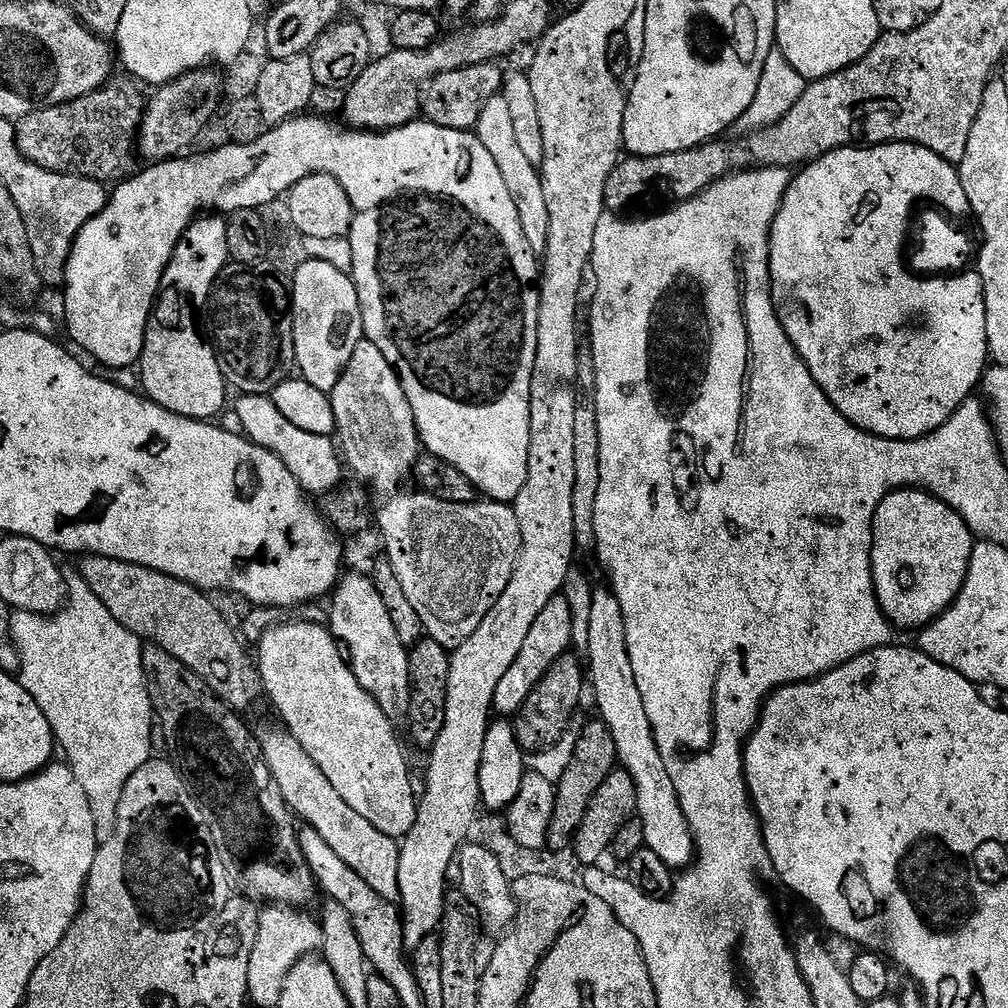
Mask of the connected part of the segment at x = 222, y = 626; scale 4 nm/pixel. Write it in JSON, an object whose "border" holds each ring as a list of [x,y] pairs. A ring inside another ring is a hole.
{"border":[[[85,555],[78,568],[78,574],[83,578],[90,590],[102,598],[102,606],[114,614],[122,626],[131,630],[133,636],[140,637],[141,641],[151,642],[166,650],[166,654],[174,654],[178,662],[182,662],[187,668],[192,668],[214,694],[221,696],[231,708],[244,714],[251,704],[262,700],[264,683],[260,680],[260,669],[257,661],[248,657],[249,649],[245,641],[238,635],[237,629],[228,625],[228,620],[216,609],[216,604],[211,595],[205,594],[192,584],[182,582],[173,576],[162,574],[158,570],[150,570],[146,566],[138,566],[130,562],[122,562],[105,556]]]}

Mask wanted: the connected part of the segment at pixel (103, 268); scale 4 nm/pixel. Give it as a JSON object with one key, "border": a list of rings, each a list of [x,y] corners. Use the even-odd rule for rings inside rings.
{"border":[[[301,114],[293,120],[269,127],[256,142],[250,142],[249,145],[224,142],[221,148],[214,149],[212,153],[204,152],[201,156],[185,155],[183,158],[161,160],[148,166],[145,172],[137,171],[131,178],[119,181],[111,189],[108,205],[97,216],[90,218],[86,226],[82,226],[64,271],[64,320],[68,323],[69,338],[78,347],[85,348],[94,359],[101,360],[108,368],[124,368],[130,365],[133,367],[144,349],[146,326],[160,291],[162,274],[165,273],[182,234],[193,220],[197,219],[199,212],[231,214],[247,208],[264,210],[267,204],[274,203],[279,196],[281,199],[302,178],[310,178],[314,174],[332,176],[342,186],[342,190],[346,190],[352,203],[352,229],[347,234],[353,248],[350,275],[358,290],[364,334],[367,339],[374,342],[374,346],[378,346],[378,350],[382,350],[386,362],[390,362],[390,366],[396,369],[400,385],[404,388],[406,398],[410,402],[410,410],[414,414],[421,445],[426,449],[427,455],[442,458],[450,462],[450,466],[462,470],[462,474],[470,478],[481,497],[511,505],[518,498],[522,486],[526,486],[530,458],[530,386],[534,374],[534,354],[538,354],[538,285],[542,275],[542,264],[538,259],[538,253],[530,250],[526,234],[522,234],[522,222],[518,218],[518,209],[514,207],[514,202],[510,198],[506,181],[498,171],[493,156],[476,137],[475,131],[450,130],[420,118],[401,128],[392,128],[388,132],[366,132],[353,130],[339,123],[336,125],[332,120],[323,120],[320,116],[312,115]]]}

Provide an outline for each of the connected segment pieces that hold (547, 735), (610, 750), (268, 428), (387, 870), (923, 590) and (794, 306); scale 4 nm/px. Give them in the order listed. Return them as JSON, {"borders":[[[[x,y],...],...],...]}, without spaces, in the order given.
{"borders":[[[[565,654],[546,670],[542,682],[526,698],[518,713],[518,719],[515,721],[516,737],[520,747],[525,753],[540,752],[543,748],[554,746],[569,731],[572,719],[576,716],[576,707],[580,704],[580,699],[586,696],[586,672],[575,660],[577,657],[572,654]]],[[[593,718],[588,725],[576,736],[576,749],[572,755],[570,766],[562,774],[559,784],[556,785],[556,805],[554,818],[550,822],[547,847],[564,848],[573,843],[576,838],[578,826],[582,826],[582,818],[586,818],[586,810],[590,806],[590,798],[606,782],[611,772],[617,771],[618,761],[616,747],[610,730],[599,718]]],[[[271,395],[239,397],[236,404],[236,420],[239,431],[248,439],[253,440],[258,446],[270,450],[294,474],[294,478],[300,483],[305,493],[321,492],[327,494],[341,483],[340,468],[342,472],[342,456],[334,443],[332,436],[322,434],[310,434],[310,430],[301,430],[294,426],[282,415],[282,410],[274,406]]],[[[277,726],[277,728],[262,729],[261,732],[258,732],[258,743],[274,782],[278,782],[278,790],[282,790],[282,798],[288,803],[288,807],[292,809],[293,813],[301,821],[304,819],[305,825],[318,830],[318,834],[322,834],[322,838],[334,850],[334,854],[338,854],[338,858],[342,858],[342,862],[346,862],[346,866],[350,866],[350,870],[354,870],[354,874],[358,874],[358,878],[362,878],[370,886],[370,890],[374,890],[374,894],[393,902],[399,901],[398,858],[400,857],[400,844],[393,837],[382,834],[382,830],[378,830],[378,826],[370,826],[370,822],[366,822],[366,818],[362,818],[362,814],[358,814],[358,810],[354,810],[342,799],[342,794],[338,794],[338,790],[334,790],[334,786],[330,786],[330,778],[326,778],[326,774],[322,774],[322,770],[318,770],[314,758],[310,758],[310,754],[306,754],[306,750],[302,750],[298,738],[294,738],[287,728]]],[[[899,488],[880,503],[872,519],[872,577],[880,608],[897,629],[924,628],[955,602],[966,582],[973,543],[964,519],[927,490]]],[[[880,142],[880,143],[877,143],[877,144],[876,144],[876,145],[875,145],[875,146],[868,146],[868,147],[872,147],[872,148],[856,148],[856,147],[857,147],[857,146],[849,146],[849,147],[846,147],[846,148],[835,148],[835,150],[833,150],[833,151],[832,151],[832,152],[827,152],[827,154],[825,154],[825,156],[819,156],[819,157],[818,157],[818,158],[817,158],[817,160],[814,160],[814,161],[811,161],[811,162],[809,162],[809,163],[807,163],[807,164],[805,164],[805,165],[803,165],[803,167],[801,167],[801,168],[800,168],[800,169],[799,169],[799,171],[797,171],[797,172],[796,172],[796,173],[795,173],[795,175],[793,175],[793,176],[792,176],[792,177],[791,177],[791,179],[789,179],[789,181],[788,181],[788,189],[787,189],[787,190],[786,190],[786,194],[785,194],[785,195],[784,195],[784,197],[783,197],[783,198],[782,198],[782,206],[781,206],[781,207],[780,207],[780,209],[779,209],[779,210],[778,210],[778,214],[777,214],[777,215],[776,215],[776,217],[775,217],[775,218],[774,218],[774,226],[773,226],[773,227],[772,227],[772,233],[771,233],[771,234],[770,234],[770,254],[769,254],[769,255],[768,255],[768,265],[769,265],[769,266],[770,266],[770,278],[771,278],[771,279],[772,279],[772,301],[773,301],[773,302],[774,302],[774,306],[775,306],[775,307],[776,307],[776,313],[777,313],[777,314],[778,314],[778,322],[782,322],[782,330],[786,330],[786,338],[790,338],[790,342],[791,342],[791,343],[792,343],[792,345],[793,345],[793,346],[794,346],[794,350],[795,350],[795,351],[796,351],[796,352],[797,352],[797,353],[798,353],[798,354],[799,354],[799,355],[800,355],[800,357],[801,357],[801,358],[802,358],[802,362],[806,362],[806,366],[807,366],[807,367],[808,367],[808,369],[809,369],[809,370],[810,370],[810,374],[811,374],[811,375],[812,375],[812,377],[813,377],[813,378],[814,378],[814,382],[818,382],[818,386],[819,386],[819,387],[820,387],[820,389],[821,389],[821,390],[822,390],[822,394],[826,394],[826,398],[830,398],[830,402],[831,402],[831,403],[832,403],[832,405],[833,405],[833,406],[835,406],[835,408],[836,408],[836,409],[838,409],[838,410],[839,410],[839,411],[840,411],[840,412],[841,412],[841,414],[843,414],[843,415],[844,415],[844,416],[845,416],[845,417],[846,417],[846,419],[848,419],[848,421],[849,421],[849,422],[851,422],[851,424],[853,424],[853,425],[854,425],[854,426],[858,426],[858,427],[859,427],[859,428],[860,428],[860,429],[862,429],[862,431],[863,431],[863,432],[869,432],[869,433],[870,433],[870,434],[874,434],[874,435],[875,435],[875,436],[881,436],[881,437],[882,437],[882,438],[886,438],[886,439],[887,439],[887,440],[917,440],[917,439],[918,439],[918,438],[922,438],[922,437],[923,437],[923,436],[928,436],[928,435],[930,435],[930,433],[932,433],[932,432],[933,432],[933,431],[934,431],[934,430],[938,430],[938,426],[942,426],[942,425],[943,425],[943,424],[944,424],[944,423],[946,423],[946,422],[947,422],[947,421],[948,421],[948,420],[949,420],[949,419],[950,419],[950,417],[952,417],[952,416],[953,416],[953,414],[954,414],[954,413],[955,413],[955,412],[956,412],[956,411],[957,411],[957,410],[958,410],[958,406],[962,406],[962,402],[963,402],[963,401],[964,401],[964,400],[966,400],[966,399],[969,399],[969,397],[971,397],[971,396],[972,396],[972,395],[973,395],[973,393],[975,393],[975,392],[972,392],[972,391],[974,391],[974,390],[975,390],[975,388],[976,388],[976,387],[978,387],[978,388],[977,388],[977,389],[979,389],[979,388],[980,388],[980,387],[981,387],[981,384],[980,384],[980,379],[982,379],[982,378],[983,378],[983,376],[984,376],[984,363],[985,363],[985,364],[986,364],[986,365],[987,365],[987,364],[988,364],[988,363],[989,363],[989,360],[990,360],[990,357],[989,357],[989,355],[988,355],[988,343],[987,343],[987,342],[986,342],[986,302],[985,302],[985,301],[984,301],[984,283],[983,283],[983,282],[982,282],[982,278],[981,278],[981,277],[980,277],[980,276],[971,276],[971,275],[970,275],[970,274],[962,274],[962,273],[961,273],[961,272],[959,272],[959,270],[956,270],[956,271],[953,271],[953,276],[948,276],[948,277],[946,277],[946,278],[945,278],[945,280],[943,280],[943,278],[942,278],[942,277],[940,277],[940,274],[936,274],[936,275],[933,275],[933,277],[932,277],[932,279],[931,279],[931,280],[928,280],[928,281],[925,281],[925,280],[921,280],[921,279],[919,279],[919,278],[918,278],[918,273],[919,273],[919,271],[920,271],[920,269],[921,269],[921,267],[922,267],[922,261],[921,261],[921,259],[920,259],[920,258],[914,258],[914,257],[912,257],[912,255],[910,255],[910,253],[908,253],[908,252],[909,252],[909,251],[910,251],[910,250],[911,250],[911,248],[913,248],[913,246],[915,246],[915,248],[920,248],[920,244],[924,244],[924,243],[925,243],[925,240],[924,240],[924,239],[922,239],[922,234],[921,234],[921,232],[915,232],[915,231],[914,231],[914,225],[913,225],[913,224],[911,224],[911,222],[910,222],[910,218],[915,218],[915,216],[921,216],[921,215],[922,215],[922,214],[921,214],[921,213],[920,213],[920,211],[919,211],[919,210],[918,210],[918,208],[933,208],[933,210],[935,210],[935,211],[936,211],[936,212],[944,212],[944,214],[945,214],[945,217],[946,217],[946,218],[949,218],[949,219],[951,219],[951,220],[954,220],[954,221],[956,221],[956,222],[960,222],[960,221],[967,221],[967,220],[968,220],[968,219],[969,219],[969,216],[970,216],[970,213],[971,213],[971,211],[972,211],[972,207],[971,207],[971,206],[970,206],[970,202],[969,202],[969,201],[968,201],[968,199],[967,199],[967,198],[966,198],[966,190],[962,190],[962,182],[961,182],[961,181],[960,181],[960,174],[959,174],[959,171],[958,171],[958,168],[957,168],[957,165],[955,165],[955,164],[951,164],[951,163],[950,163],[950,162],[946,162],[946,161],[945,161],[945,160],[944,160],[944,159],[943,159],[943,158],[942,158],[942,157],[940,157],[940,156],[939,156],[939,155],[938,155],[938,154],[934,154],[934,153],[933,153],[933,152],[931,152],[931,151],[930,151],[930,150],[926,150],[926,149],[925,149],[925,148],[924,148],[924,147],[923,147],[923,146],[922,146],[922,145],[921,145],[921,144],[905,144],[905,143],[903,143],[903,142]]]]}

